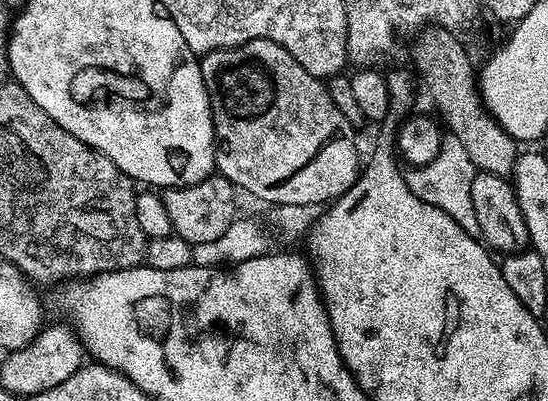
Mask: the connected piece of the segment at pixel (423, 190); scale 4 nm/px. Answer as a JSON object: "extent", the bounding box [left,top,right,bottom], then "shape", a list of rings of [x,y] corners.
{"extent":[407,134,479,235],"shape":[[[453,134],[443,135],[440,150],[429,162],[417,165],[407,171],[408,187],[418,200],[426,204],[434,204],[434,208],[442,208],[446,216],[450,216],[459,224],[467,234],[479,235],[478,216],[474,216],[474,200],[470,197],[470,188],[474,184],[477,176],[477,168],[466,156],[466,148],[462,148]]]}

